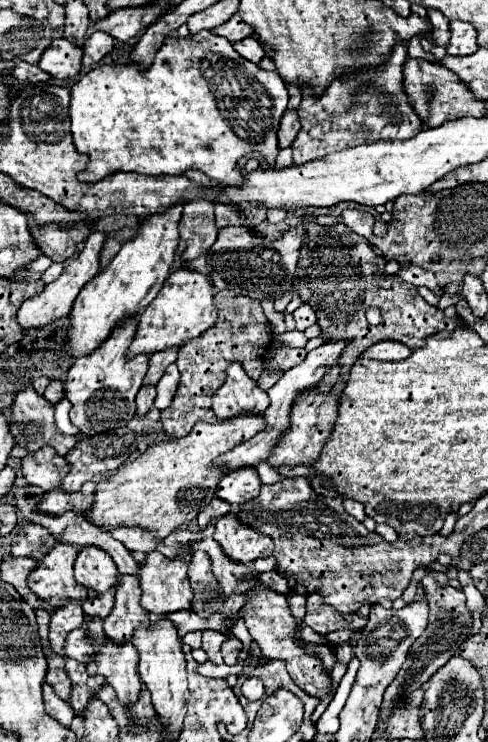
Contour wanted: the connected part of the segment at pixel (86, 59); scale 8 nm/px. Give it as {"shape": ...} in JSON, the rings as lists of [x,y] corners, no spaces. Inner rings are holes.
{"shape":[[[103,31],[93,33],[93,35],[85,41],[85,45],[83,45],[83,65],[89,67],[89,65],[93,65],[93,63],[99,63],[107,53],[111,53],[113,41],[115,41],[115,39],[113,39],[111,35],[103,33]]]}

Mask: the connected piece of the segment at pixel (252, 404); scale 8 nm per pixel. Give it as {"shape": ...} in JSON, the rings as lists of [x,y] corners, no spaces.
{"shape":[[[239,363],[227,369],[223,387],[213,395],[213,411],[217,419],[231,419],[237,415],[261,415],[269,407],[269,397],[243,371]]]}

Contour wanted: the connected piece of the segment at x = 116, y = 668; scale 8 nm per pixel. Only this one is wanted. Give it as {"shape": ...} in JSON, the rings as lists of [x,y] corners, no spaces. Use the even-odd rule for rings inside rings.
{"shape":[[[89,619],[83,629],[95,639],[95,661],[89,663],[89,675],[103,675],[107,683],[115,689],[117,699],[131,707],[141,695],[141,681],[137,675],[137,649],[133,643],[115,645],[103,635],[103,621]]]}

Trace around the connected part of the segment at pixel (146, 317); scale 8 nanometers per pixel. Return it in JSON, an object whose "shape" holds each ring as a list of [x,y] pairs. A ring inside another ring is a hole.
{"shape":[[[177,269],[173,271],[159,295],[151,301],[151,305],[139,315],[137,335],[127,349],[127,357],[137,357],[139,353],[153,355],[157,351],[165,351],[169,347],[181,347],[191,339],[205,333],[217,321],[217,309],[213,305],[213,283],[199,271]]]}

